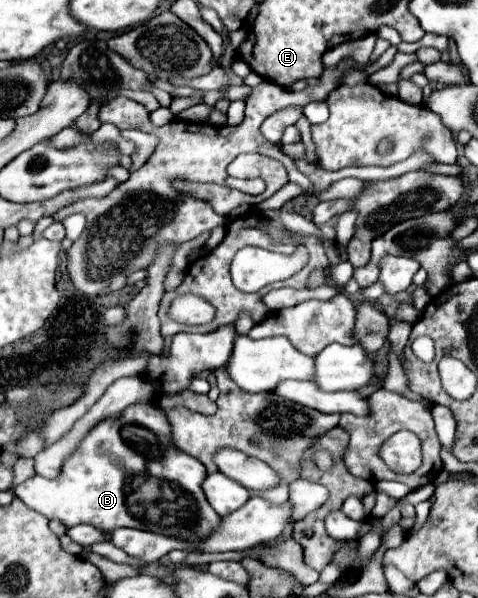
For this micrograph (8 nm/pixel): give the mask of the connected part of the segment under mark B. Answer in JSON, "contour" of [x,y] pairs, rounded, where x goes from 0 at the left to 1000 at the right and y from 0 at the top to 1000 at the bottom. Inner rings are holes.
{"contour":[[[314,671],[272,677],[251,697],[209,704],[134,771],[130,791],[113,804],[71,794],[33,811],[33,831],[92,865],[130,871],[138,881],[167,875],[188,875],[209,888],[289,881],[377,901],[423,901],[460,871],[460,861],[435,844],[423,824],[418,811],[427,798],[427,778],[364,747],[343,687]],[[310,801],[326,801],[343,814],[356,811],[356,834],[314,838],[301,831],[297,814]]]}

